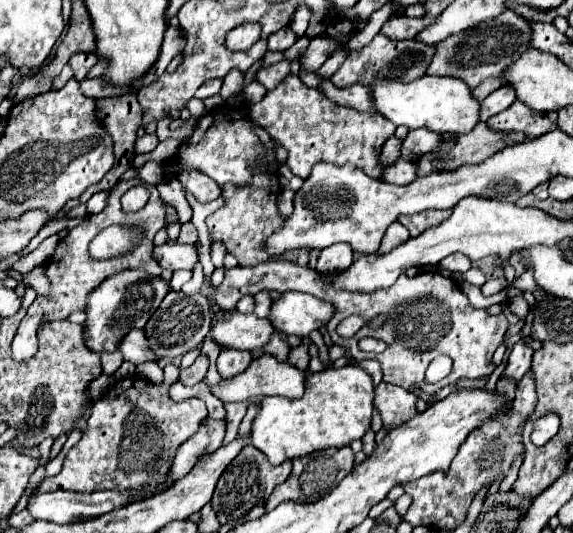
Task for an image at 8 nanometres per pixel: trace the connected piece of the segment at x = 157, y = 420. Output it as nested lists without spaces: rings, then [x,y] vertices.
[[[168,364],[164,368],[164,382],[160,386],[146,384],[144,392],[136,390],[134,384],[130,388],[122,388],[122,384],[116,382],[100,400],[92,404],[88,428],[82,440],[66,454],[60,474],[44,480],[38,492],[122,492],[126,488],[154,488],[154,484],[162,484],[162,476],[170,472],[178,446],[194,436],[202,420],[208,416],[202,400],[190,398],[186,402],[174,402],[168,396],[168,388],[176,382],[178,372],[178,366]]]

